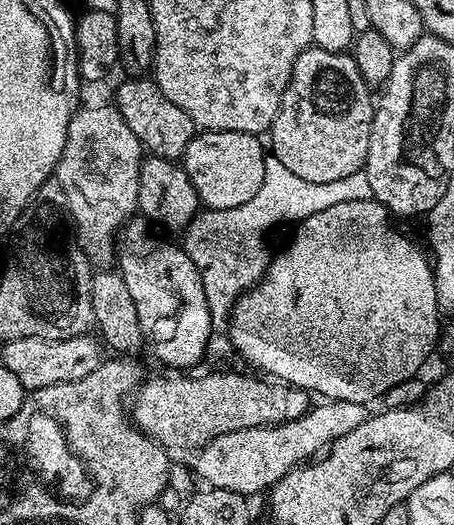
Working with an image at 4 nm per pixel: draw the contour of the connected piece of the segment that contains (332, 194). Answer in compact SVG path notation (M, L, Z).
M270 156L264 164L264 184L260 184L252 200L239 204L237 208L203 209L195 214L181 235L180 245L200 272L204 296L208 296L211 327L215 331L225 331L238 297L254 289L266 277L272 257L272 250L266 247L269 230L285 222L300 223L316 212L324 212L324 208L332 208L332 204L368 197L371 192L365 169L344 176L344 180L332 180L332 184L312 184L312 180L300 180L300 176L288 172L280 160Z

